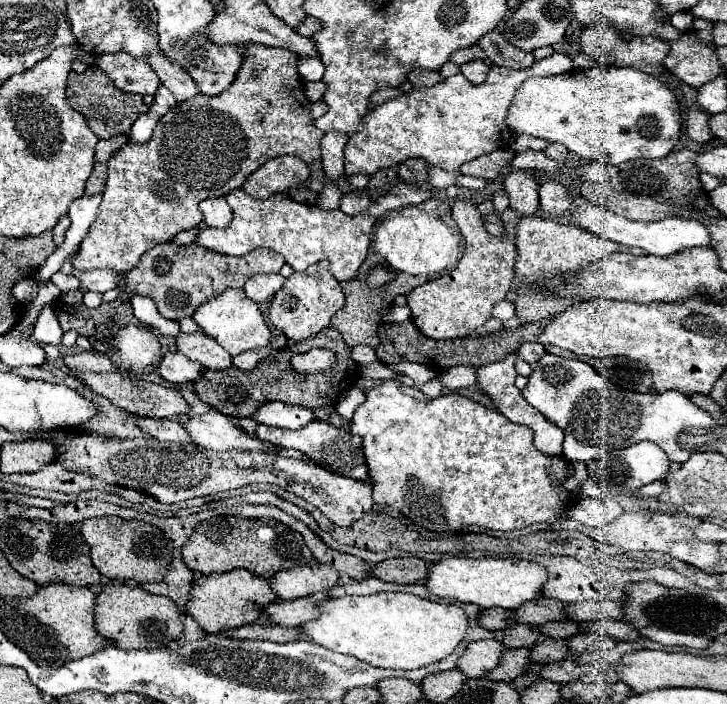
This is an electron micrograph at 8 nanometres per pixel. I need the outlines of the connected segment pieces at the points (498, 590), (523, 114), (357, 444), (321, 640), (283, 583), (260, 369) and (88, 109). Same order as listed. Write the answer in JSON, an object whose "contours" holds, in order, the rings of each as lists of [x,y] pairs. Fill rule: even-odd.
{"contours":[[[[446,557],[430,567],[426,587],[440,599],[474,603],[478,607],[502,607],[518,609],[522,603],[536,599],[548,581],[546,567],[524,561],[524,559],[468,559],[468,557]]],[[[602,67],[570,71],[554,77],[532,77],[530,81],[524,81],[514,93],[506,125],[518,135],[526,133],[532,137],[562,143],[582,159],[620,165],[624,161],[632,161],[638,157],[666,157],[680,139],[682,117],[674,93],[660,81],[652,81],[652,75],[628,67]]],[[[312,421],[312,423],[308,423],[306,427],[302,427],[298,431],[258,425],[256,435],[258,435],[258,439],[262,439],[266,443],[272,443],[272,445],[298,449],[300,453],[310,457],[314,463],[322,465],[324,469],[328,469],[328,471],[332,471],[336,475],[366,481],[366,463],[364,463],[364,457],[362,457],[362,439],[350,435],[348,429],[344,429],[344,427],[334,427],[334,425],[324,423],[324,421]]],[[[410,593],[336,597],[320,603],[320,617],[302,629],[314,643],[354,655],[374,667],[420,669],[448,657],[466,637],[468,617],[456,603],[436,603]]],[[[328,565],[294,567],[290,571],[276,573],[270,581],[270,587],[282,601],[308,597],[316,591],[328,591],[334,585],[338,585],[338,571]]],[[[326,327],[318,335],[306,339],[302,343],[294,343],[294,347],[280,349],[278,357],[262,359],[252,371],[240,371],[234,365],[230,365],[228,369],[222,369],[222,371],[208,369],[192,385],[194,385],[194,391],[198,393],[198,397],[204,403],[208,403],[210,407],[218,409],[220,413],[224,413],[228,417],[252,417],[256,413],[258,405],[268,403],[268,401],[292,403],[292,405],[300,405],[300,407],[306,407],[306,409],[330,407],[330,405],[336,403],[336,399],[342,391],[356,385],[358,377],[360,377],[360,371],[358,371],[358,365],[350,357],[350,347],[344,343],[342,335],[336,329]],[[314,347],[324,347],[324,349],[334,351],[336,357],[338,357],[336,365],[318,373],[318,375],[296,373],[290,365],[290,357],[296,355],[296,353],[306,353]]],[[[90,65],[80,75],[70,71],[66,95],[68,95],[68,103],[86,117],[92,133],[98,139],[108,139],[114,135],[128,135],[130,127],[134,125],[138,115],[148,111],[148,105],[144,105],[142,95],[132,95],[132,93],[124,93],[124,91],[116,89],[112,85],[112,81],[108,79],[108,75],[98,65]]]]}

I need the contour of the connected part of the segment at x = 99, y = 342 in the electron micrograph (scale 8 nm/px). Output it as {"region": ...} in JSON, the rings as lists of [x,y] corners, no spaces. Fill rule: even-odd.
{"region":[[[116,299],[112,303],[102,303],[96,309],[90,309],[84,303],[68,305],[64,301],[54,301],[52,309],[64,331],[70,331],[70,329],[78,331],[82,337],[86,337],[92,343],[94,351],[108,355],[118,369],[140,371],[140,373],[150,373],[156,369],[162,357],[160,343],[154,334],[154,329],[152,327],[144,329],[142,323],[132,315],[132,305],[128,299]]]}

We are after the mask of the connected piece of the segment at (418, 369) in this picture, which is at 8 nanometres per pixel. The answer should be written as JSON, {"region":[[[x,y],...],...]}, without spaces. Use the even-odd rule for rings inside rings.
{"region":[[[400,361],[396,365],[388,365],[392,371],[400,373],[400,375],[408,375],[410,379],[414,379],[414,383],[418,385],[424,385],[426,381],[434,379],[436,377],[436,371],[430,371],[428,367],[424,365],[416,365],[416,363],[406,363],[406,361]]]}

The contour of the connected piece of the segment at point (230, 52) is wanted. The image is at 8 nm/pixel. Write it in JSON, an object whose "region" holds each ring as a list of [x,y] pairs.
{"region":[[[214,45],[214,49],[206,53],[206,61],[194,65],[194,73],[188,75],[204,95],[214,97],[230,87],[242,63],[242,47],[244,45]]]}

